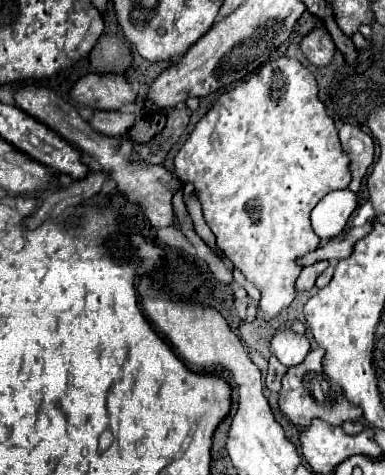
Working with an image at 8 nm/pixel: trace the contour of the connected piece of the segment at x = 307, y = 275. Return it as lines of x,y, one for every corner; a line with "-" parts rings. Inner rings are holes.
319,261
319,263
311,265
311,267
305,267
305,269
301,271
299,279
297,279
297,289
299,289
299,291
301,291
301,289
311,289
311,287
315,285
315,279
317,279
327,267
329,267
329,261

